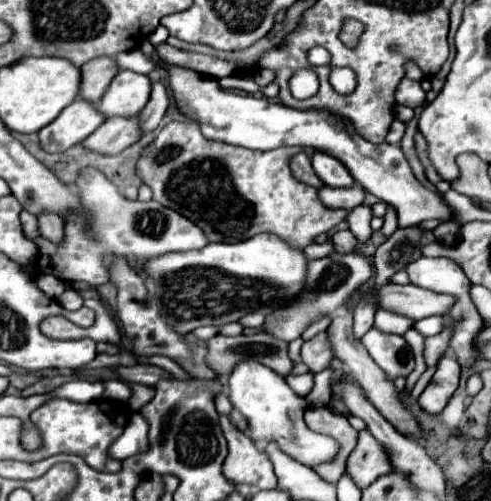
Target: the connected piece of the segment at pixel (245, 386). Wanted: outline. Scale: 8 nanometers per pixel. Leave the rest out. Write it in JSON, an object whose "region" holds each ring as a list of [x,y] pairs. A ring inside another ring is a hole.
{"region":[[[256,362],[238,364],[228,378],[228,398],[232,406],[248,420],[252,442],[276,442],[284,454],[308,468],[314,468],[336,456],[338,442],[306,428],[302,418],[306,410],[306,400],[296,396],[288,388],[286,380],[270,368],[264,368]]]}

